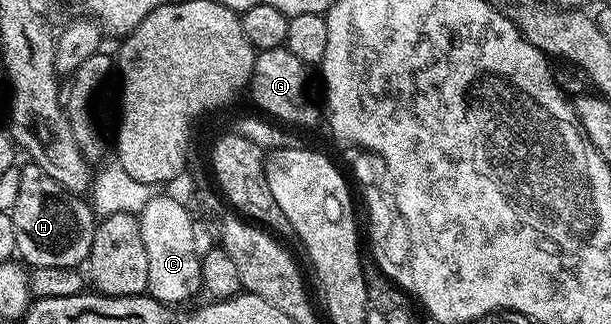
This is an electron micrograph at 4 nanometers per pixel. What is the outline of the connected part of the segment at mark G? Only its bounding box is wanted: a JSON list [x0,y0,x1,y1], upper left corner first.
[250,48,322,125]

